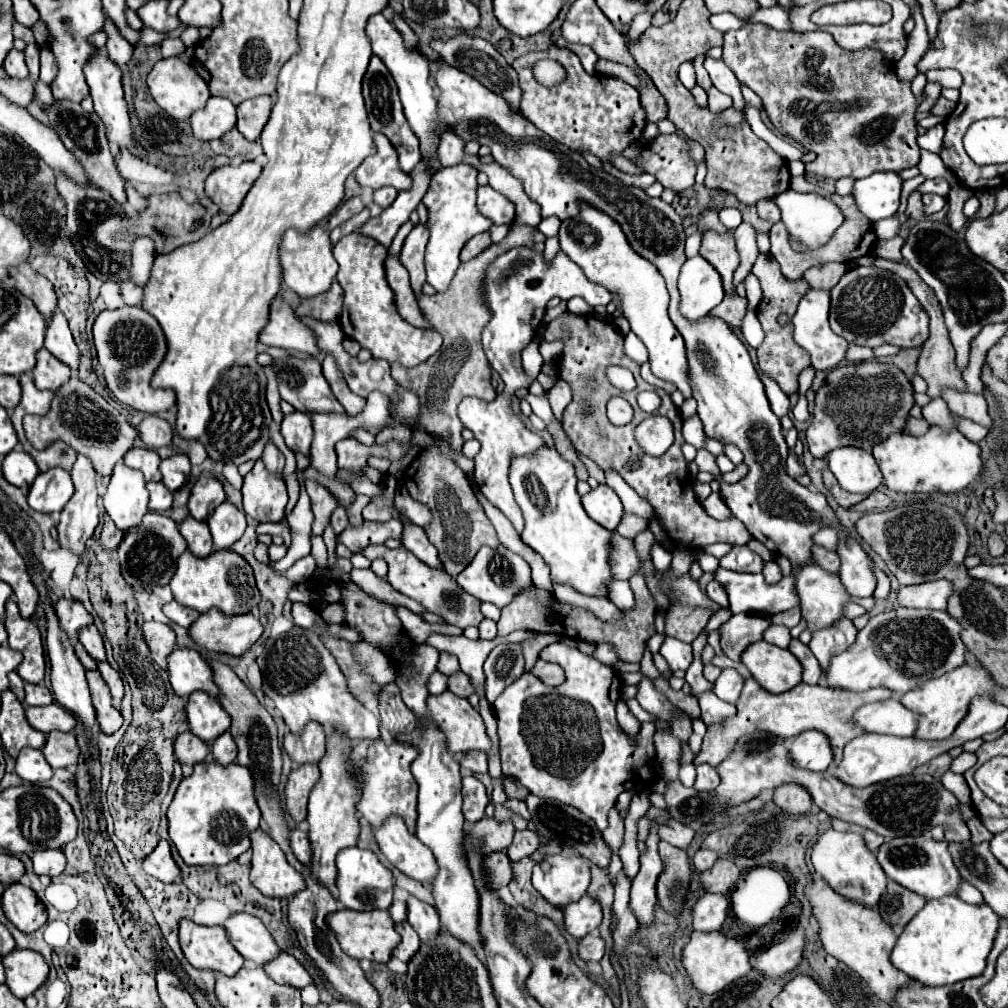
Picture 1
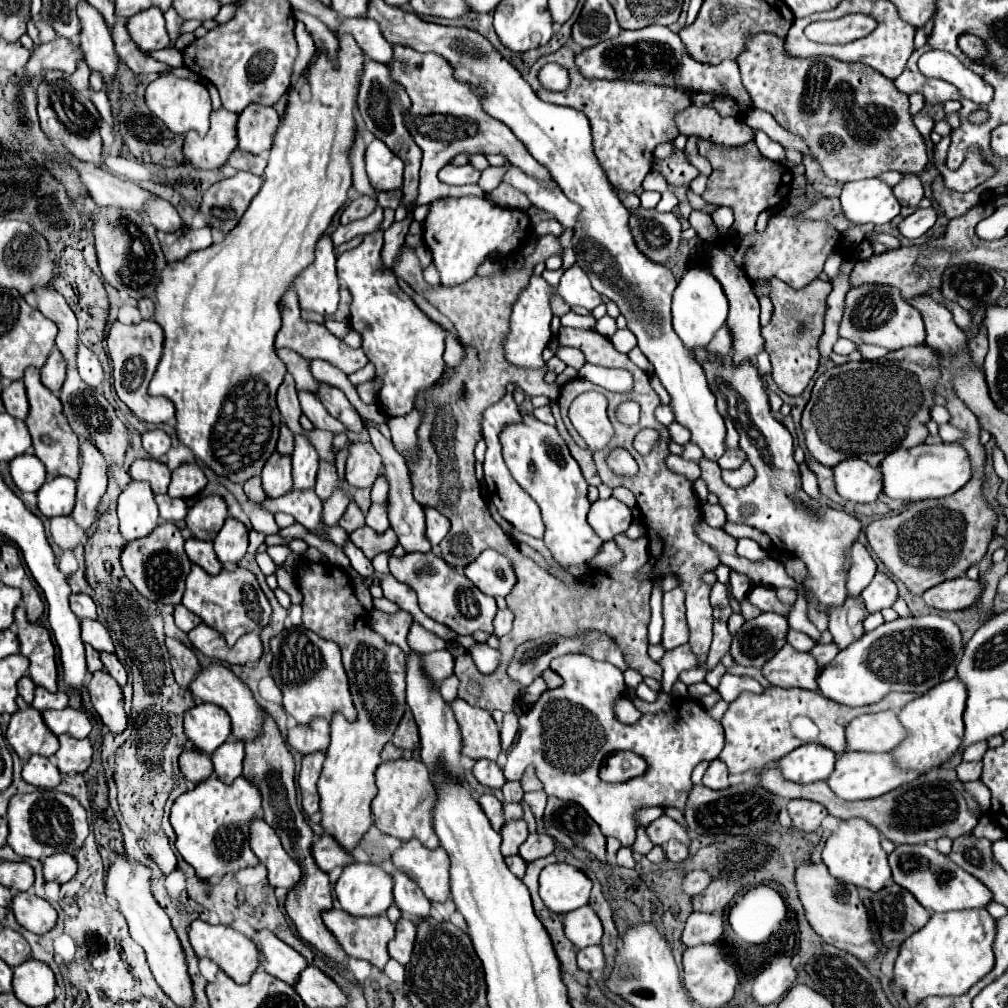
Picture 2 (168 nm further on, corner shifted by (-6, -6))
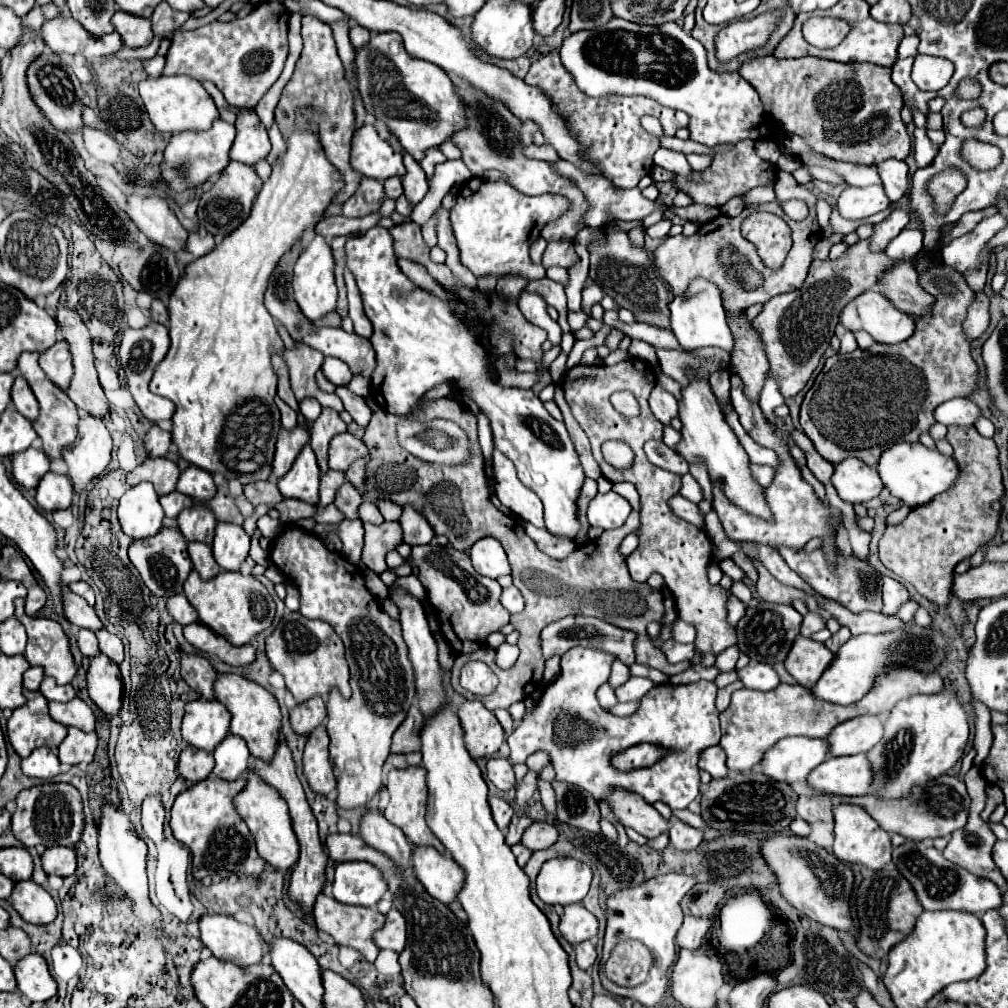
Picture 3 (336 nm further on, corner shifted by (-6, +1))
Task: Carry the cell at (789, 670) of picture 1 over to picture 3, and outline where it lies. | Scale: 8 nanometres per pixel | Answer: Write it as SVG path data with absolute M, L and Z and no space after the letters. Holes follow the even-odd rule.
M796 637L784 661L784 667L800 685L812 689L824 669L832 663L832 659L834 653L830 653L822 643L816 643L806 637Z

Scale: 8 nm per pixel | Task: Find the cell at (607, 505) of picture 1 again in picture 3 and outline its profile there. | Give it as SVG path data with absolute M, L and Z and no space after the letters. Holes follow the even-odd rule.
M608 491L606 495L598 493L588 507L588 523L600 529L616 529L624 525L630 511L632 511L630 503L618 493L614 491Z

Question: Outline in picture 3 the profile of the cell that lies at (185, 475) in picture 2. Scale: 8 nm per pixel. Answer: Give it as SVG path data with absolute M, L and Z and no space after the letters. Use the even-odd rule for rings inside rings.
M190 465L188 469L184 469L180 473L176 491L196 499L196 501L208 501L210 497L214 497L216 493L216 485L212 481L212 475L206 473L204 469L198 469L194 465Z

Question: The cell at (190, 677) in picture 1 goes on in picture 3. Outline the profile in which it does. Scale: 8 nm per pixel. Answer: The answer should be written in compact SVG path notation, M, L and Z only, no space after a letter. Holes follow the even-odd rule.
M218 673L216 681L214 681L214 695L232 713L230 733L238 735L246 741L252 757L270 761L274 755L274 749L280 741L280 719L282 719L280 707L278 707L278 701L274 699L274 695L268 693L258 683L254 683L246 677L234 675L234 673Z

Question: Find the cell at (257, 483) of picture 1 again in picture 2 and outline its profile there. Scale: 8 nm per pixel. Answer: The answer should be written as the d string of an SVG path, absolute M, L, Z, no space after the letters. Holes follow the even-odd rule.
M274 452L264 470L262 470L262 486L268 494L268 498L278 498L284 496L286 492L292 490L292 466L290 466L290 456Z

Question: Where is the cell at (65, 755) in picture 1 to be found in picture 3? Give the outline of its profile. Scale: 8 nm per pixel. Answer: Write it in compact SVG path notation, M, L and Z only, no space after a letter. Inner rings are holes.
M76 727L68 729L66 739L60 743L60 763L68 765L80 765L80 763L92 763L96 751L96 733L84 733Z

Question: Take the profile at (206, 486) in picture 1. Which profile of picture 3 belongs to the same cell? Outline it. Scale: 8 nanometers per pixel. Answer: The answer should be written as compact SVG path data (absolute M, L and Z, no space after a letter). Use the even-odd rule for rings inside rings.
M196 503L178 515L178 527L188 541L212 543L216 523L214 511L204 503Z

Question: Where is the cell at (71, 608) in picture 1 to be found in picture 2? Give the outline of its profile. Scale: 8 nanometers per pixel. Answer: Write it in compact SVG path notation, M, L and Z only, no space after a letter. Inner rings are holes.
M72 594L70 596L70 608L78 618L96 620L96 604L88 594Z

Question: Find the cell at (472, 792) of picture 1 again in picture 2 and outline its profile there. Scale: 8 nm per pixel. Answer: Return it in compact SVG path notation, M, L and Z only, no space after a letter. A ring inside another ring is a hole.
M482 794L482 796L478 798L478 802L480 802L484 814L488 816L490 824L496 828L496 832L500 832L500 828L502 828L504 822L506 822L506 820L504 820L504 814L502 814L502 802L500 802L496 796L492 796L492 794Z

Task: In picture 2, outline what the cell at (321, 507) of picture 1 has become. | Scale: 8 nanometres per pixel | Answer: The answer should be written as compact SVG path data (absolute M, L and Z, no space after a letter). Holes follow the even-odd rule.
M322 460L320 470L318 470L318 478L316 478L316 486L314 486L316 494L320 496L320 500L326 500L336 486L338 486L338 476L336 476L334 462Z

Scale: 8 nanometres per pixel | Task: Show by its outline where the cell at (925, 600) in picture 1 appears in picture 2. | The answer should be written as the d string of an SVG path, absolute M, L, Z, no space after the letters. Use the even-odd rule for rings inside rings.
M962 576L962 578L946 580L926 590L922 598L932 608L952 612L952 610L964 610L964 608L974 606L976 600L982 596L982 592L984 592L984 586L980 580L970 580Z

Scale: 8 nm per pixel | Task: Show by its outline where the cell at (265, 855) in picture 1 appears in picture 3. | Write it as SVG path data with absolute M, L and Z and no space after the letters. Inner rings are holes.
M250 773L246 789L242 789L242 793L234 797L234 805L240 817L246 821L252 837L256 839L258 855L274 869L290 871L298 861L298 841L292 831L286 801L270 785L264 785L264 781L260 781L254 773Z

